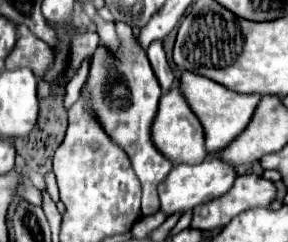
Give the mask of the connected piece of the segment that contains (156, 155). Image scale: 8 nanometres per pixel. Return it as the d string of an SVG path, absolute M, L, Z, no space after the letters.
M117 23L117 33L123 45L123 55L113 57L103 49L103 45L97 47L93 61L91 61L91 73L85 83L85 95L89 107L97 113L99 121L103 123L107 135L115 139L125 153L129 155L133 169L137 171L137 177L143 185L143 215L153 215L159 211L159 197L157 197L157 185L167 177L171 171L171 163L161 157L161 153L151 143L151 123L157 113L157 101L161 97L161 87L157 77L153 75L153 69L149 65L147 55L137 47L133 41L131 27L125 23Z

